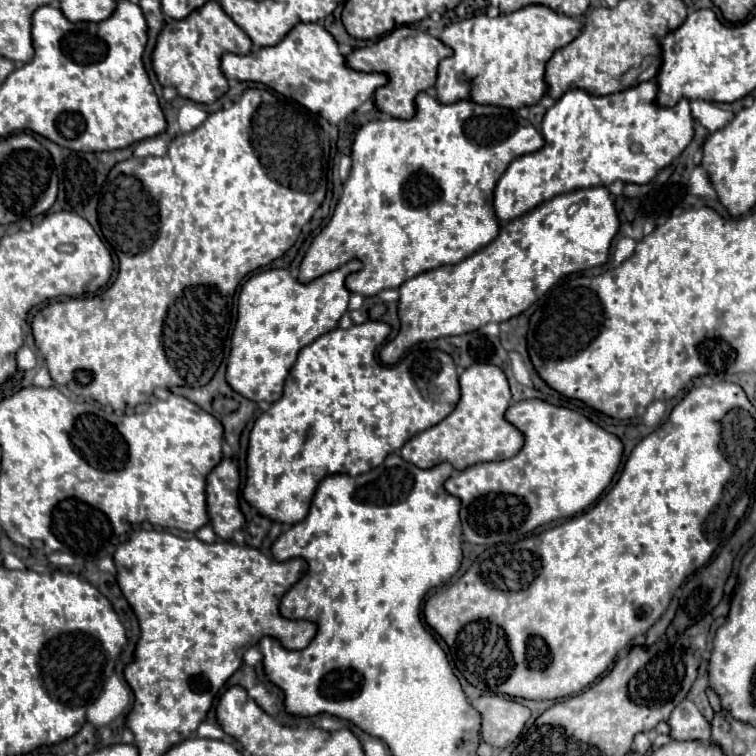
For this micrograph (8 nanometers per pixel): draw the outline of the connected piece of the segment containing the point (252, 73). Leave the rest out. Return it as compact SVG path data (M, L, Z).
M296 24L286 38L276 46L254 48L246 56L224 54L222 72L228 80L258 82L282 96L298 100L310 112L326 118L330 124L338 124L358 110L374 92L388 84L386 74L378 72L356 72L346 66L346 58L340 54L334 36L322 24Z

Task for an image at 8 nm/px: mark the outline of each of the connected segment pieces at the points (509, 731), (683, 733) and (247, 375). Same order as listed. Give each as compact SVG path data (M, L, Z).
M486 694L470 704L482 714L482 740L494 748L504 748L520 738L530 718L530 708L500 694Z
M684 700L680 706L676 706L668 724L672 728L670 736L676 740L710 740L712 724L690 700Z
M350 260L308 284L298 282L284 268L252 274L238 296L238 320L232 334L232 350L226 370L228 384L248 400L276 402L282 398L284 380L298 352L318 336L336 328L348 310L350 292L344 286L348 274L362 268L360 260Z

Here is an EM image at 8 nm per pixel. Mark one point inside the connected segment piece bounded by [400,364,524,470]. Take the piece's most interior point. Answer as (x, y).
(476, 431)

